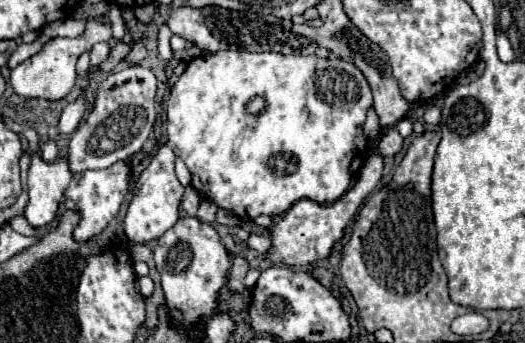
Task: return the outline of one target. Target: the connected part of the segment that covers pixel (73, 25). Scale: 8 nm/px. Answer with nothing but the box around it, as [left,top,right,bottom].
[42,18,86,38]

